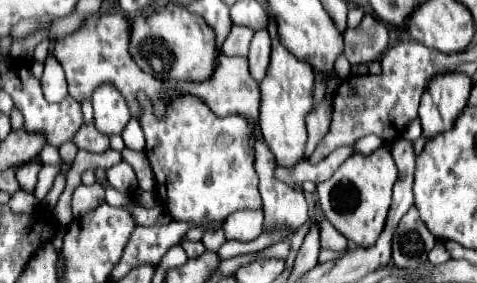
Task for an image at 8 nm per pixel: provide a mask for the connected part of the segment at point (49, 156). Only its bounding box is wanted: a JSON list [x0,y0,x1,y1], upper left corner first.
[39,144,69,172]

